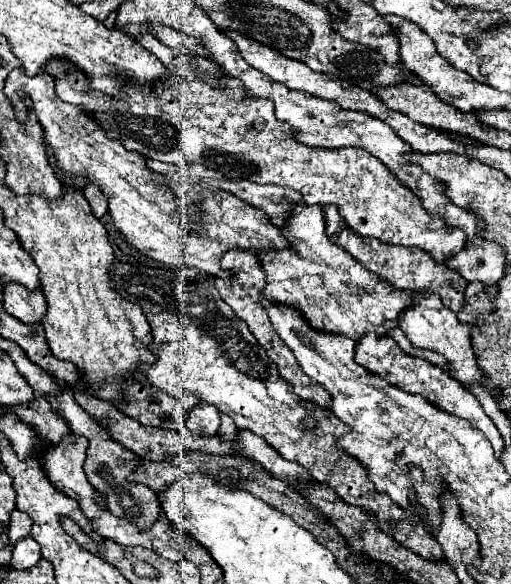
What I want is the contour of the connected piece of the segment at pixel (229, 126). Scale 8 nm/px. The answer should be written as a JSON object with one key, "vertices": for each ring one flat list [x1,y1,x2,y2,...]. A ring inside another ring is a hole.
{"vertices":[[151,34,142,36,139,44,154,54,161,62,169,66,173,72,173,78,161,84,161,88,145,88,135,90,129,88,125,92,125,100,115,100,113,96,101,94,97,90,89,88,89,80,85,76,77,74,77,68,71,64,65,64,65,60,51,60,49,68,45,68,47,74,55,76,55,92,63,102,85,106,95,120,101,122,101,126,107,130,109,138,119,138,125,148,137,150,145,154,147,158,161,160,161,162,173,162,173,164,189,164,197,162,207,168,219,170,221,174,229,178,253,178,253,182,273,182,279,186,289,186,303,196,303,204,335,204,339,208,339,214,343,220,361,236,373,236,387,244,399,244,399,246,415,246,425,252,429,252,437,264,447,266,445,262,461,252,467,246,467,236,461,228,447,226,447,222,439,216,431,216,429,210,423,208,421,200,413,194,411,188,403,186,397,176,381,164,375,156,371,156,365,150,357,148,311,148,307,144,301,144,293,138,293,132,288,124,276,119,274,115,273,100,257,100,257,98,245,98,242,82,225,74,223,68,217,63,205,58,192,58,185,48,171,48,162,44],[197,65,201,74,194,69],[203,74,213,76,217,80,223,80,223,86,211,86]]}

